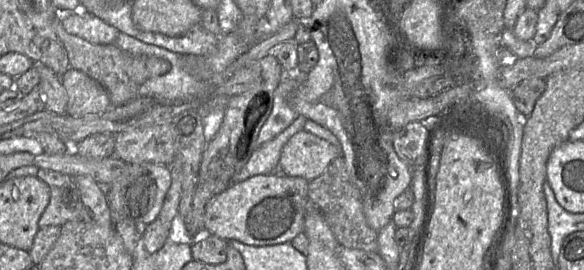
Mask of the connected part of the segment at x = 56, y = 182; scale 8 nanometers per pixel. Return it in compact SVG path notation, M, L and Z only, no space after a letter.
M38 168L36 176L50 189L50 200L39 219L39 228L62 226L70 220L82 218L80 192L71 176L45 168Z

